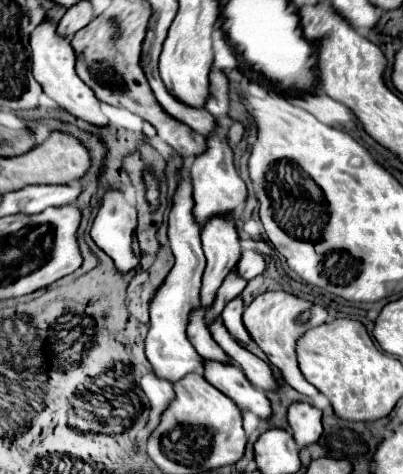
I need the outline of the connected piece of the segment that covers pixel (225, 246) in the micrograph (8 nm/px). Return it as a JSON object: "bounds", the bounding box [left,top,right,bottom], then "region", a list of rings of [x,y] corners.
{"bounds":[202,216,242,308],"region":[[[212,216],[212,220],[202,226],[202,248],[208,260],[202,278],[202,308],[206,308],[214,302],[224,276],[228,276],[240,260],[242,250],[234,216]]]}

